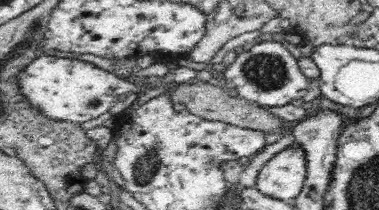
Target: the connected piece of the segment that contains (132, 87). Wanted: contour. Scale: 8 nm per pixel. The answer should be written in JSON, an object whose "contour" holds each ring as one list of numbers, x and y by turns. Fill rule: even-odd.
{"contour":[[43,55,23,68,19,85,27,100,50,119,82,123,108,112,118,102,120,94,129,95,140,90,135,81,101,70,94,64]]}

